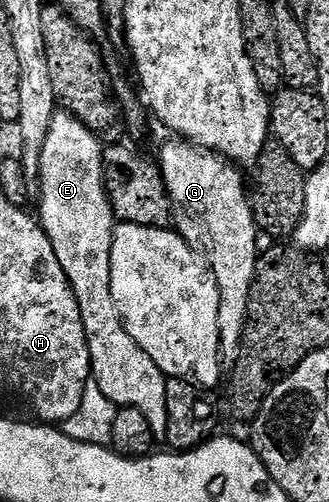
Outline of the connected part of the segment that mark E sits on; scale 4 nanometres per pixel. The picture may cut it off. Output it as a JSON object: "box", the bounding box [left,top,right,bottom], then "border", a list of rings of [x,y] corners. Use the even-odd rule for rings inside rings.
{"box":[37,112,168,439],"border":[[[69,112],[55,113],[44,148],[38,161],[38,194],[42,197],[37,213],[43,230],[68,276],[76,304],[80,304],[80,320],[84,320],[90,349],[92,378],[108,400],[118,408],[136,408],[152,424],[155,439],[166,436],[168,404],[166,380],[160,368],[128,336],[116,300],[112,300],[112,236],[116,219],[106,191],[106,170],[102,167],[104,149],[99,135]],[[42,213],[42,214],[41,214]]]}

